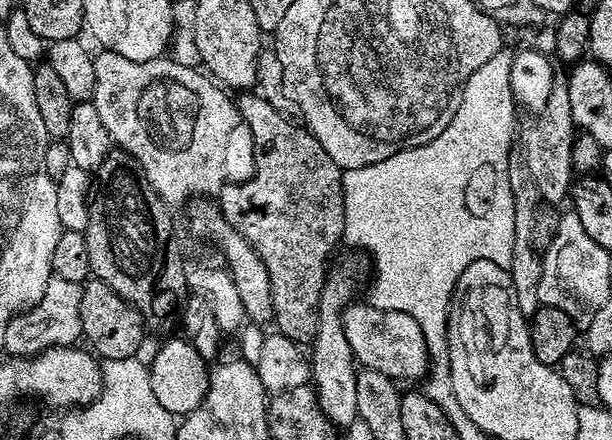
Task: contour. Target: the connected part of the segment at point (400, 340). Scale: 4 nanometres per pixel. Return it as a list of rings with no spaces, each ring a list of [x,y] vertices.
[[[360,301],[353,302],[342,316],[342,326],[355,360],[361,366],[380,371],[399,383],[414,381],[422,376],[425,378],[432,356],[419,321],[404,312],[383,310],[380,313],[373,304],[365,304],[360,304]]]

